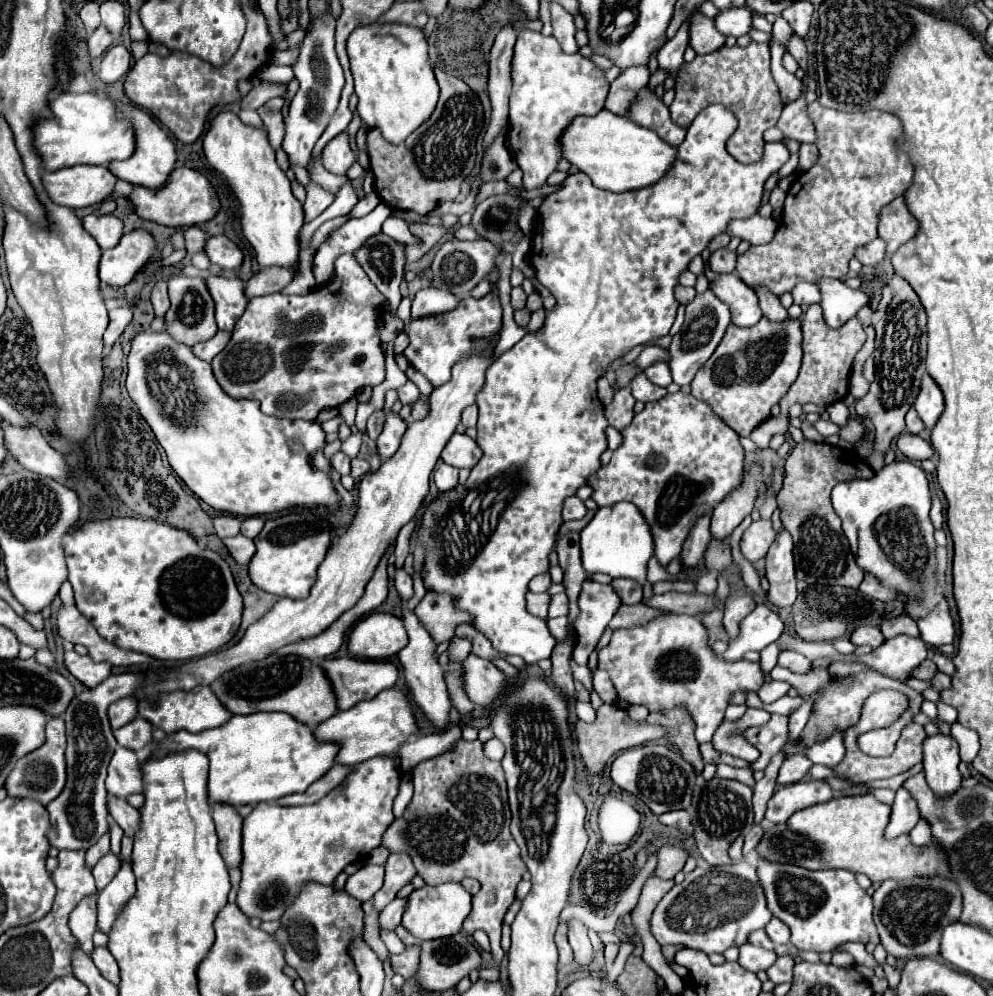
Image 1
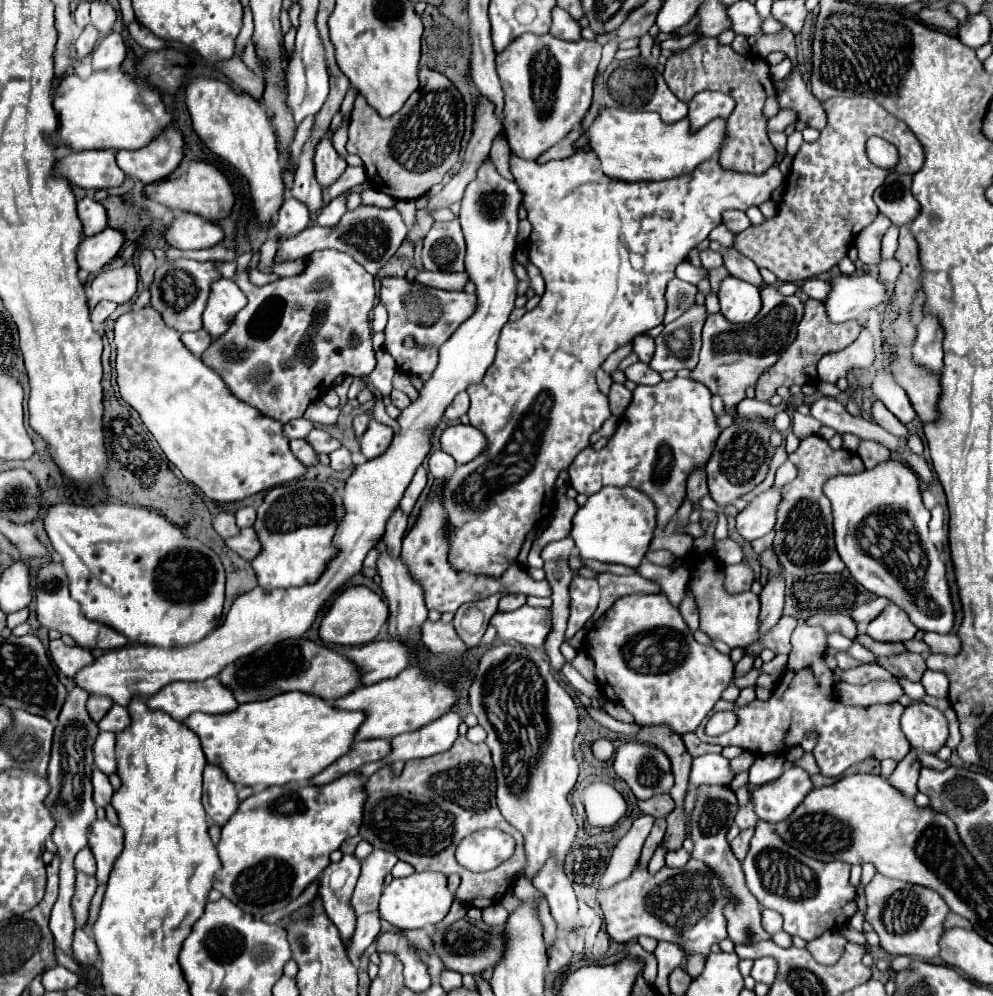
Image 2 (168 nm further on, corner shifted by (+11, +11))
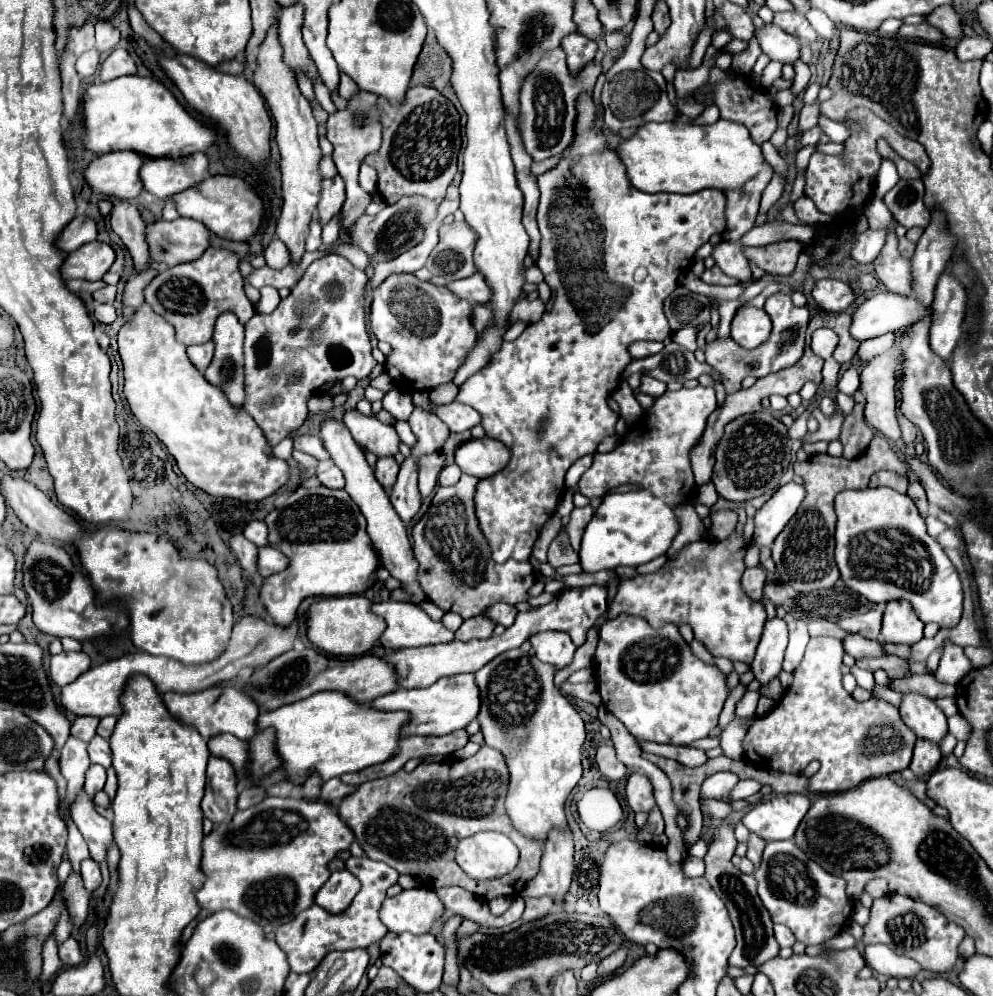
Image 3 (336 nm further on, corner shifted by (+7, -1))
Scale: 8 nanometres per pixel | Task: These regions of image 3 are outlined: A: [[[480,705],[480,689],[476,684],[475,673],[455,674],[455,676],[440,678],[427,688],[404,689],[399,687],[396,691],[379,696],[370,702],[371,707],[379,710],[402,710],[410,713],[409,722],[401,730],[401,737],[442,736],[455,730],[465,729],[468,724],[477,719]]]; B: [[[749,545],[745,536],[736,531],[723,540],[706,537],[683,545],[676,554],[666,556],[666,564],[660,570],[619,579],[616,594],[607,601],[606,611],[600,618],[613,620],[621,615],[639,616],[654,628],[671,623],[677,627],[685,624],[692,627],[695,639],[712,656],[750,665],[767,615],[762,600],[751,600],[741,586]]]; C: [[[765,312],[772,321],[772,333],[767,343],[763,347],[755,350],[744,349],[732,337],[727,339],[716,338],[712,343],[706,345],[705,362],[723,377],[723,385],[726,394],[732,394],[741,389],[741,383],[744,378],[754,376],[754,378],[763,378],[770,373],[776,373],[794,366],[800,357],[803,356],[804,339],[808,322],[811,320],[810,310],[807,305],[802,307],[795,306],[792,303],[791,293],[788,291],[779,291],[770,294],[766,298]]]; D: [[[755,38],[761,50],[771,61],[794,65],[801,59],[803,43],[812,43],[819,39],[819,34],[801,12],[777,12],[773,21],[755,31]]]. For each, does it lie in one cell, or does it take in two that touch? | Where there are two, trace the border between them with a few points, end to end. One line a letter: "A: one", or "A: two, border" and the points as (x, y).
A: one
B: one
C: one
D: two, border (770, 23), (791, 35), (795, 35), (803, 42)

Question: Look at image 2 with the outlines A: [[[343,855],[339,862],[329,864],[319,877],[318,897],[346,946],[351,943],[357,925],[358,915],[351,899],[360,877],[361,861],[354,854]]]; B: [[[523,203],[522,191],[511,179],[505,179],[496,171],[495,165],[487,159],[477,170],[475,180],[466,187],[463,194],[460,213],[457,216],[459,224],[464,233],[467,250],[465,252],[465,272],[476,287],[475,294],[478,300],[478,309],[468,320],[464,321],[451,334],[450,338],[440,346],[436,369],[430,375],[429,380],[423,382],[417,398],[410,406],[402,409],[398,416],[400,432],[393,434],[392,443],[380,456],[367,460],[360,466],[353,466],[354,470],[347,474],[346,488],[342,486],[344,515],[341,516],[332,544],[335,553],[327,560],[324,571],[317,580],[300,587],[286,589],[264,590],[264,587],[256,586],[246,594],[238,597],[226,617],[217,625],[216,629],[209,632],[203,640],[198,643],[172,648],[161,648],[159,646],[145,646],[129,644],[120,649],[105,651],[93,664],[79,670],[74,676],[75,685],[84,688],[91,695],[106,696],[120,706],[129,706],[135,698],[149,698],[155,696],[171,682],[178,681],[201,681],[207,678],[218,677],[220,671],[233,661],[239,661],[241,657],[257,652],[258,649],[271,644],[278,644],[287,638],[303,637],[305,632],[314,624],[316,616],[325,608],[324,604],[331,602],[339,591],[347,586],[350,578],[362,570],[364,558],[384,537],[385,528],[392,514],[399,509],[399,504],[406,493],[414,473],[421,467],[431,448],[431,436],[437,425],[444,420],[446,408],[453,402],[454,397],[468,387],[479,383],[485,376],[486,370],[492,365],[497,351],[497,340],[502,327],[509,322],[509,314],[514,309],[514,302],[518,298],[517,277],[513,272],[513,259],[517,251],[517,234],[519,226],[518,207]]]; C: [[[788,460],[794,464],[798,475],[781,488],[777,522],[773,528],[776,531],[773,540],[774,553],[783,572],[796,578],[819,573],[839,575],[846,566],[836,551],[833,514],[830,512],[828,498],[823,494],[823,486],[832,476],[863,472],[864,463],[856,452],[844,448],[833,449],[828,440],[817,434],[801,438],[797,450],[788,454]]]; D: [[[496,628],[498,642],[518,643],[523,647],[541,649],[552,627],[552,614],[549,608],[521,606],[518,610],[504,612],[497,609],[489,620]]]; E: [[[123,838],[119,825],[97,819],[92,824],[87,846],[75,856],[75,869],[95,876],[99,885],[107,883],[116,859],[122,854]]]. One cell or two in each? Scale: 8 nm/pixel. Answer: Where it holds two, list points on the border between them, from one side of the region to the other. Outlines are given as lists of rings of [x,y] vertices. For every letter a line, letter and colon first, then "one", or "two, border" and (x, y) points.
A: one
B: one
C: one
D: one
E: two, border (87, 844), (96, 865), (95, 875)

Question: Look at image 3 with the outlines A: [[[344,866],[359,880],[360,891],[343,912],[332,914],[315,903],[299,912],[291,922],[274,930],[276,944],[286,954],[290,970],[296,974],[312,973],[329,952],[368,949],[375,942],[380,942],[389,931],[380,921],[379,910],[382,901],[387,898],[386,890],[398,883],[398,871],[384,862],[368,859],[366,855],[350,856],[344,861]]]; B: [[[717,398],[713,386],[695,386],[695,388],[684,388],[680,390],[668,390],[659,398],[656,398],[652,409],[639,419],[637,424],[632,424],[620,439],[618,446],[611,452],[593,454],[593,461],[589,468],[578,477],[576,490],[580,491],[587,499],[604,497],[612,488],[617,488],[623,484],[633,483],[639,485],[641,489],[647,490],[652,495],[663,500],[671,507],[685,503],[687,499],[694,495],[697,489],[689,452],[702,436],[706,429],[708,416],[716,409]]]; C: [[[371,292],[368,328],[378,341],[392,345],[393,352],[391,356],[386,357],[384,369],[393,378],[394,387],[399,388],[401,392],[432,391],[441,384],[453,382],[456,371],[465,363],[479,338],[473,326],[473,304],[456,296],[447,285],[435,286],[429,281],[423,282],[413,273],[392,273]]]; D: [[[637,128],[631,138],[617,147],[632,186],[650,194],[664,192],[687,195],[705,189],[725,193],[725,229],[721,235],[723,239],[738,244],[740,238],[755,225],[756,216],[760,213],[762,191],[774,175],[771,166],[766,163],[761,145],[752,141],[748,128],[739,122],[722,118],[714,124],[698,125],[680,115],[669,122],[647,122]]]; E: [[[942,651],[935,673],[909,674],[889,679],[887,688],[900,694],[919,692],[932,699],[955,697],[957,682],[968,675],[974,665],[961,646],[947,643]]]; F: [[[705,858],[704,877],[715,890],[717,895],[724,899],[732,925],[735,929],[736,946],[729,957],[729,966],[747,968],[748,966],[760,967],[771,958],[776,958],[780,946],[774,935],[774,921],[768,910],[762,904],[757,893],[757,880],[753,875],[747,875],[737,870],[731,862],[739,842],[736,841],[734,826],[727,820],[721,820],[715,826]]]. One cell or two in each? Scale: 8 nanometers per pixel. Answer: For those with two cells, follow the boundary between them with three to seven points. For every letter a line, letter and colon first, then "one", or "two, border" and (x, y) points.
A: one
B: one
C: one
D: two, border (765, 162), (760, 167), (758, 173), (740, 189), (729, 190), (725, 193)
E: two, border (934, 673), (933, 675), (938, 680), (956, 685)
F: one

